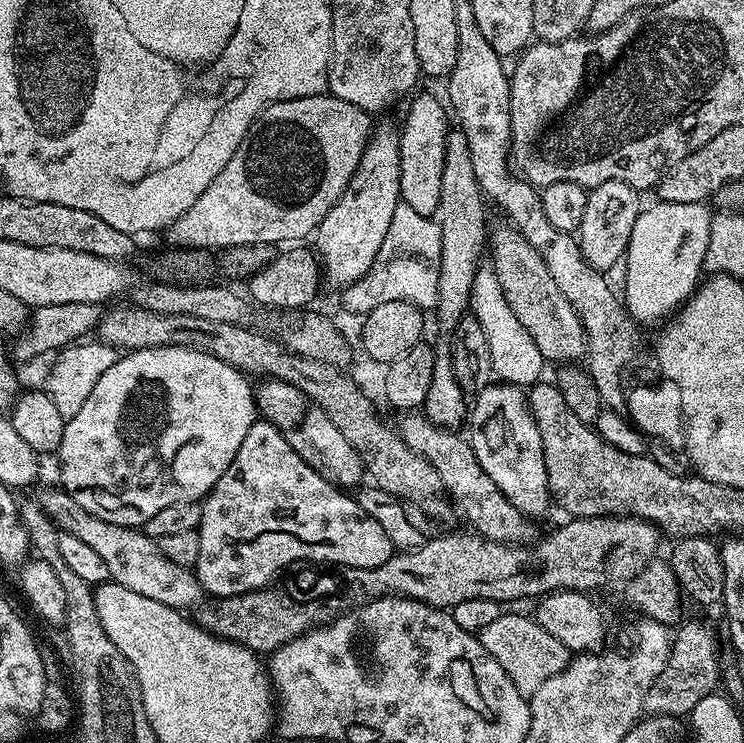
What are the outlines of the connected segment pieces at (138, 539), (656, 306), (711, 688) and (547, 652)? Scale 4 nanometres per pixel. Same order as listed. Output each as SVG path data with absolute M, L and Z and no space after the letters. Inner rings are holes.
M48 488L38 496L40 509L59 531L74 534L89 544L106 562L115 583L126 586L126 590L134 590L134 594L142 594L142 598L154 598L154 602L162 602L162 606L189 610L201 603L202 589L193 569L170 562L170 558L162 554L159 543L151 540L140 528L106 522L106 518L98 518L98 514L82 510L82 506L78 506L68 492L56 488Z
M665 200L655 203L642 209L627 229L630 242L622 261L623 267L628 267L624 272L622 299L640 326L659 325L675 316L700 287L700 272L705 271L706 246L710 246L710 222L714 215L707 203Z
M686 620L675 629L670 658L646 694L645 713L653 716L687 717L698 702L715 693L721 683L722 667L720 668L720 652L716 649L715 634L696 620Z
M505 611L497 620L490 622L490 626L481 630L478 638L486 654L490 654L490 658L494 658L502 670L506 670L510 682L514 682L514 686L526 698L535 694L546 678L554 678L554 674L561 672L570 659L568 648L562 646L558 638L546 634L546 630L542 630L531 615L519 616L516 612Z

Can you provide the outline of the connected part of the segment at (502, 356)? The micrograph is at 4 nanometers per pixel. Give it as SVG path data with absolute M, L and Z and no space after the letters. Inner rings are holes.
M484 266L476 273L476 281L472 287L471 315L475 316L484 325L488 341L490 342L490 362L497 381L517 386L531 386L541 379L540 376L546 367L544 356L534 346L534 338L514 318L514 310L506 302L502 294L502 286L498 282L495 272L491 267Z

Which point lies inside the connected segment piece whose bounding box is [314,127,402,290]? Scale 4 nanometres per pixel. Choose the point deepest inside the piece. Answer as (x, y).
(347, 241)

